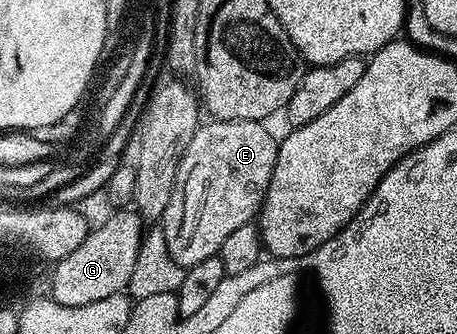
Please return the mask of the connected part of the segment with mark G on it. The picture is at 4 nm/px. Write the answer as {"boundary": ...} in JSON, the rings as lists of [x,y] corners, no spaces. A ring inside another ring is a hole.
{"boundary":[[[116,209],[111,214],[101,226],[90,229],[83,242],[74,245],[69,254],[54,265],[49,292],[57,303],[67,307],[83,306],[122,293],[128,287],[145,228],[134,209]]]}

